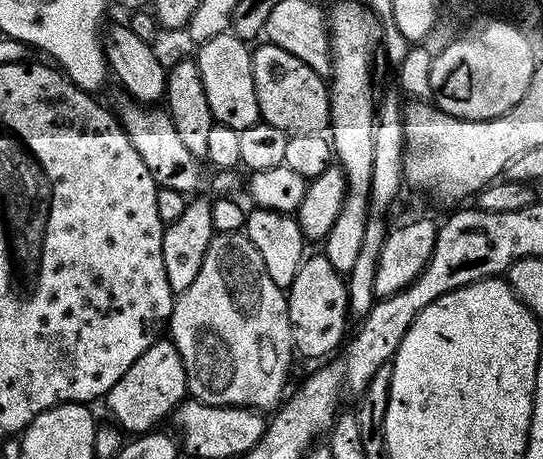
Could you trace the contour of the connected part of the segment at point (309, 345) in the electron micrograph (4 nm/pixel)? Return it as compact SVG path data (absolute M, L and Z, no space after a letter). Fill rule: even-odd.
M316 253L304 260L287 294L287 310L296 350L307 357L326 358L334 354L348 336L347 321L349 322L350 312L344 276L329 263L326 256Z

